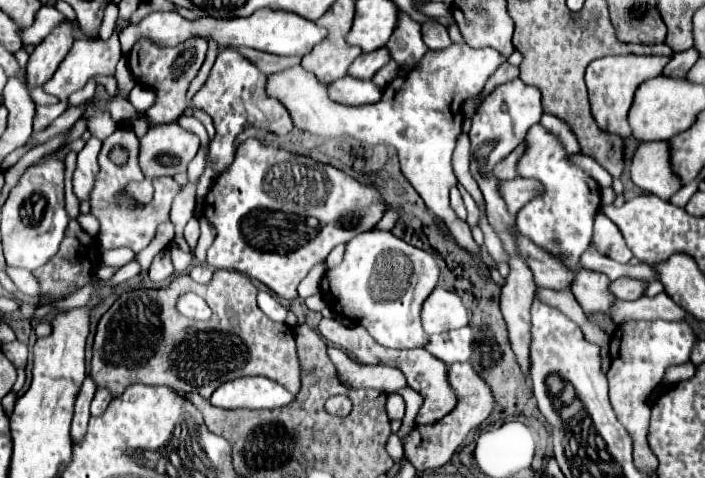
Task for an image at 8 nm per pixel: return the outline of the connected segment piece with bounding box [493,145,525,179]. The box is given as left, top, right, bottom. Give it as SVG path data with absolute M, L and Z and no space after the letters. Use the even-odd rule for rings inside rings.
M521 145L513 153L509 153L509 157L505 161L501 161L501 165L497 165L497 169L493 169L493 173L497 173L499 179L513 179L515 177L515 165L517 165L517 159L523 153L523 149L525 147Z

